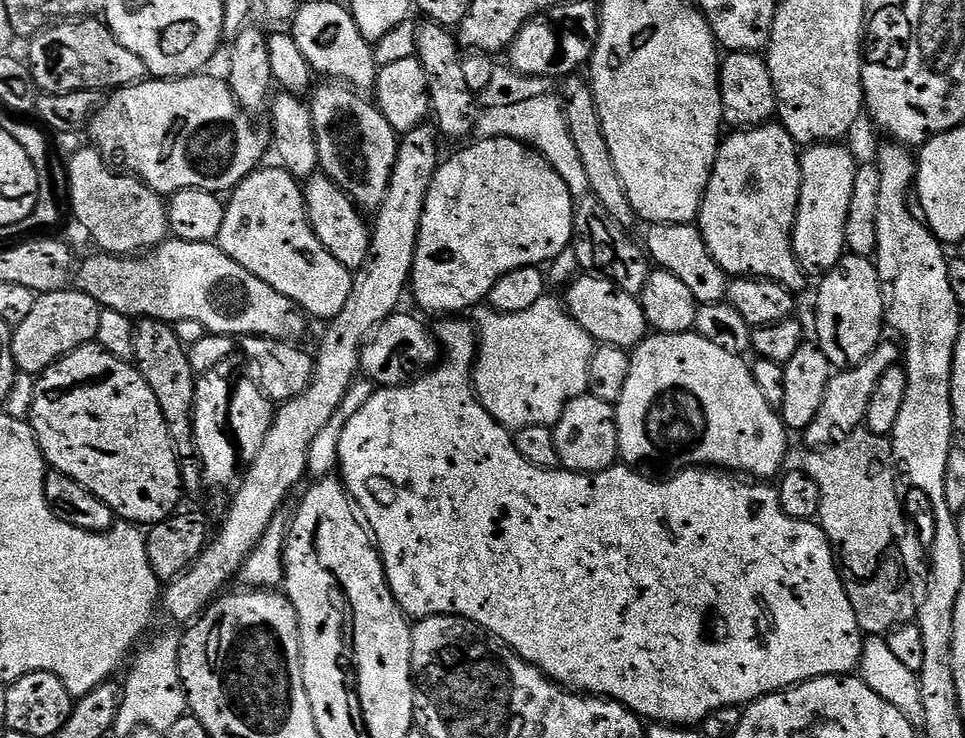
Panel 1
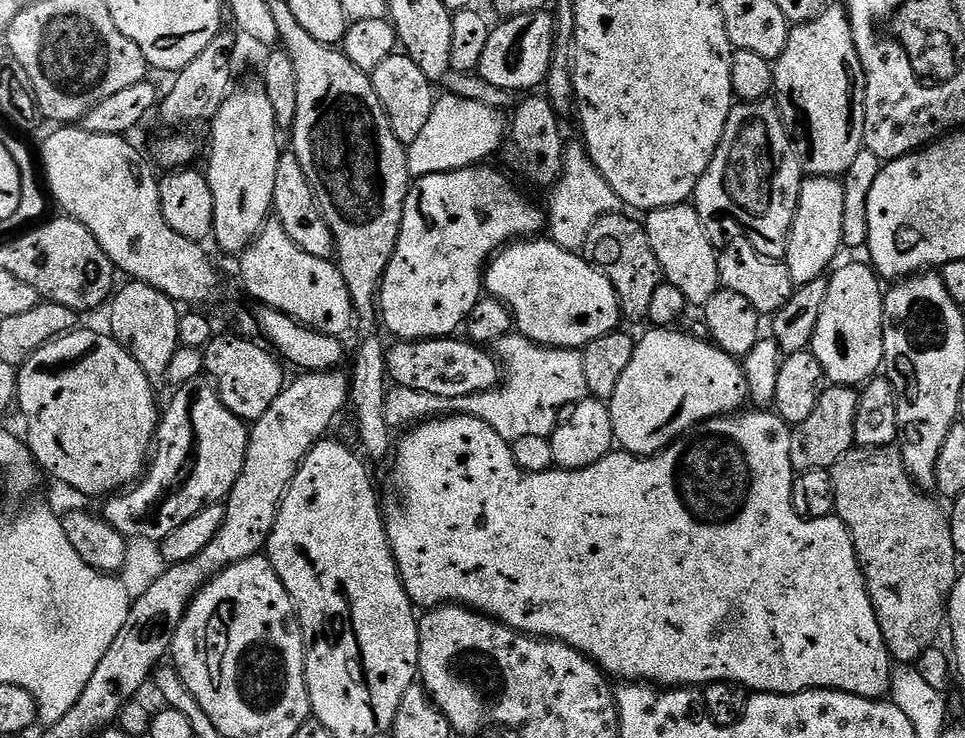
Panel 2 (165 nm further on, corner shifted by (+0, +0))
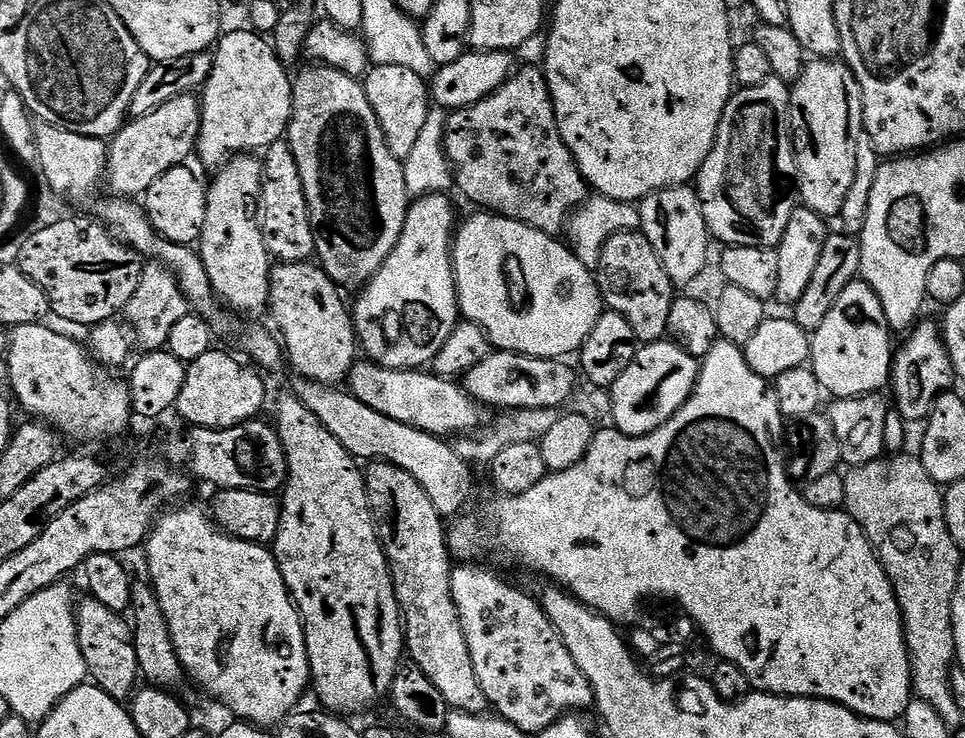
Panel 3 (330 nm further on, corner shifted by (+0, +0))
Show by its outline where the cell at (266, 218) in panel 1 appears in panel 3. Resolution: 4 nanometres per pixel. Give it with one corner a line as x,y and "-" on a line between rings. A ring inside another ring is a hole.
277,263
273,267
268,308
280,327
287,363
290,368
292,364
293,370
303,379
343,385
358,359
356,326
352,323
351,311
347,307
344,309
344,300
340,296
343,296
341,289
315,263

